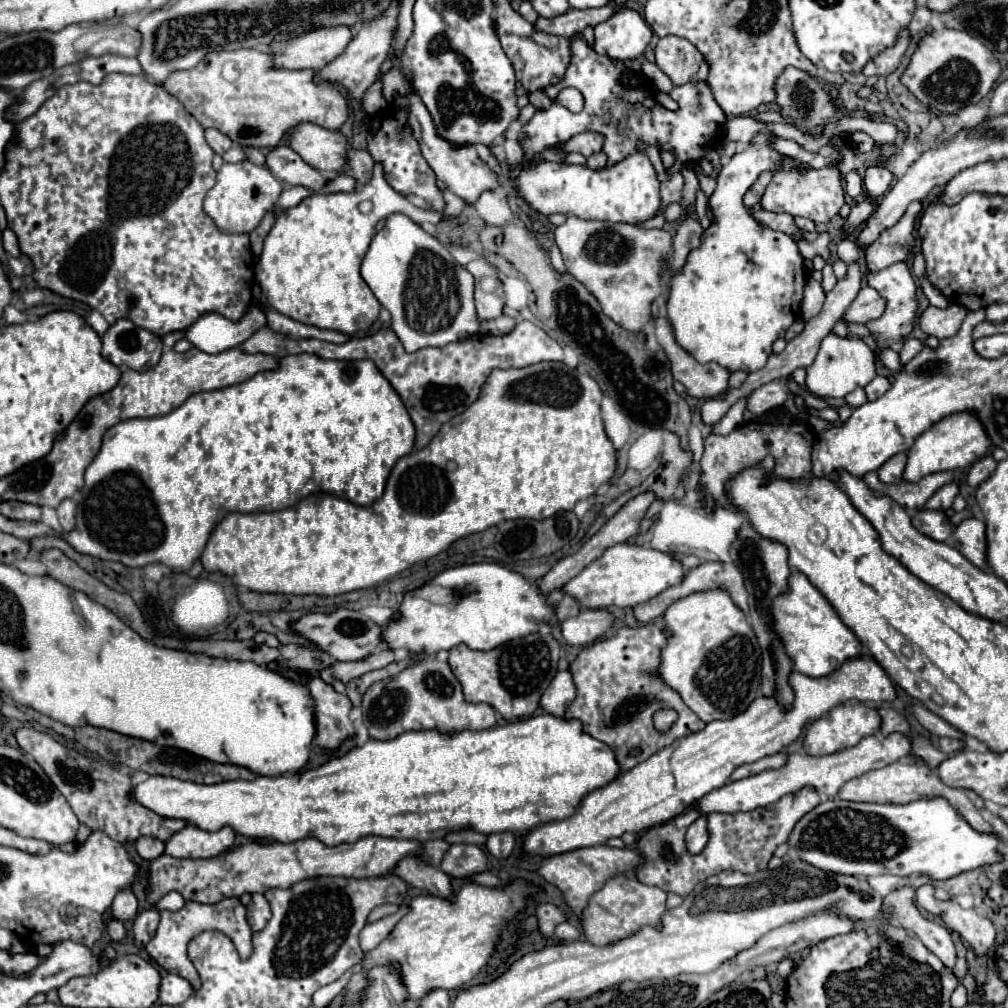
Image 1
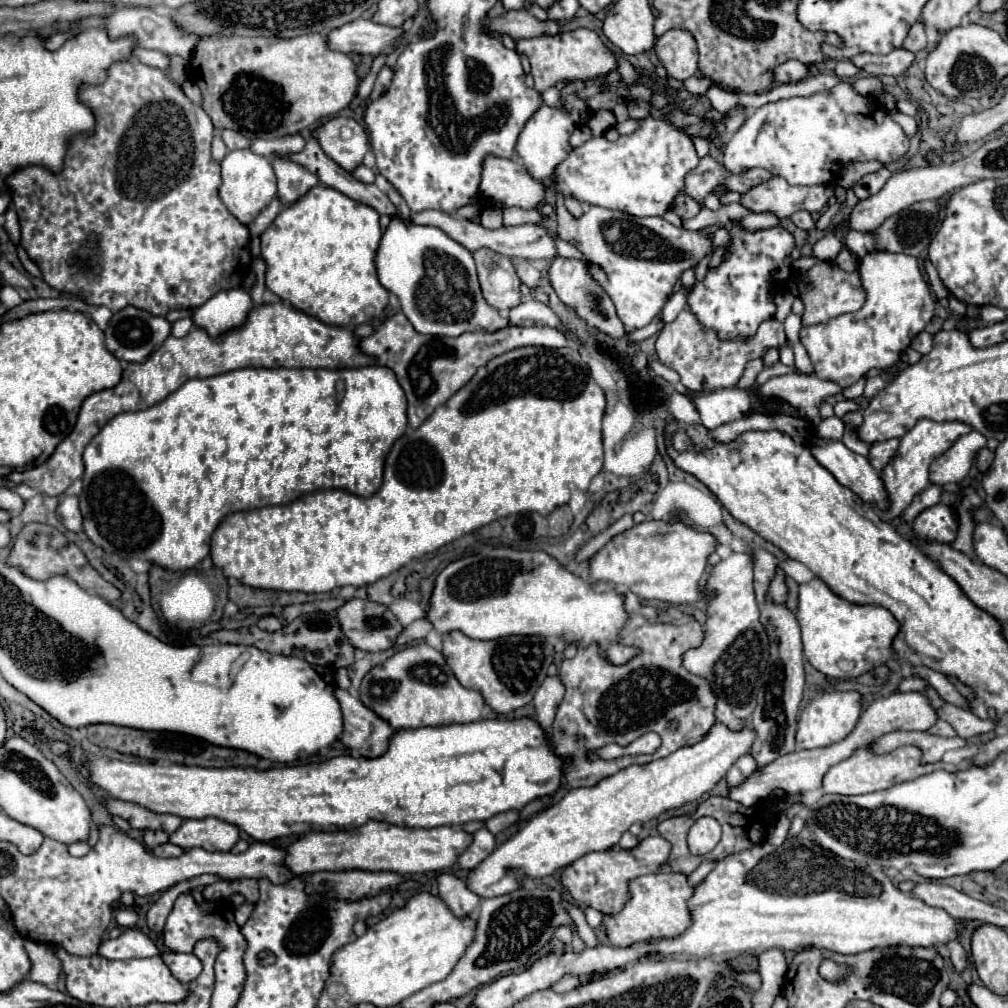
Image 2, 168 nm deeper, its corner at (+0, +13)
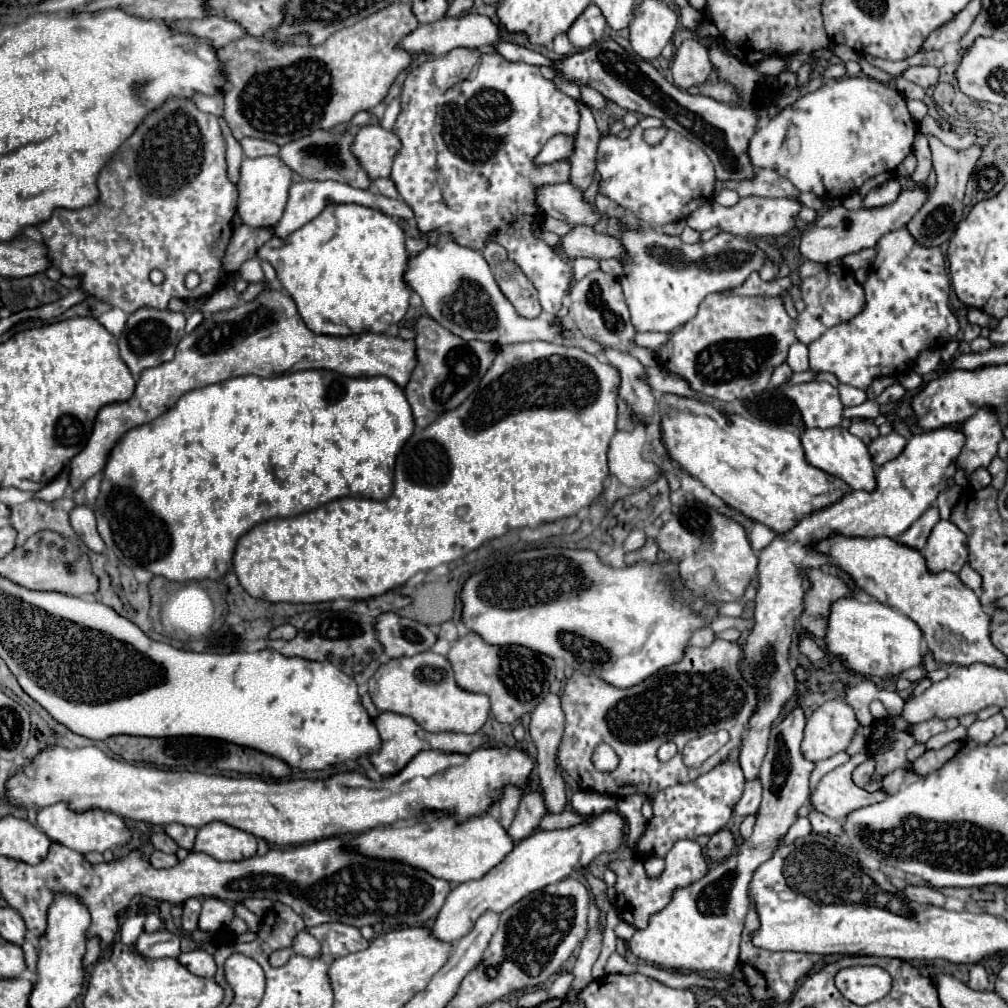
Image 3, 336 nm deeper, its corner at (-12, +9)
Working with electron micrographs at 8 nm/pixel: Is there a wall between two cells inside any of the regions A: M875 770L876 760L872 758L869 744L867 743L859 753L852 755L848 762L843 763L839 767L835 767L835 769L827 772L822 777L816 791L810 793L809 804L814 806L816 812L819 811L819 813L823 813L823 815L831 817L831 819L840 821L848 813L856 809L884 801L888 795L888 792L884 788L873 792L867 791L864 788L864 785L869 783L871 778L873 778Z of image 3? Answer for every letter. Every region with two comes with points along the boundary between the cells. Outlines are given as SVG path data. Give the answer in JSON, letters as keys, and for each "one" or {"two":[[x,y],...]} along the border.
{"A":{"two":[[871,758],[864,760],[851,772],[852,779],[859,786],[863,787]]}}

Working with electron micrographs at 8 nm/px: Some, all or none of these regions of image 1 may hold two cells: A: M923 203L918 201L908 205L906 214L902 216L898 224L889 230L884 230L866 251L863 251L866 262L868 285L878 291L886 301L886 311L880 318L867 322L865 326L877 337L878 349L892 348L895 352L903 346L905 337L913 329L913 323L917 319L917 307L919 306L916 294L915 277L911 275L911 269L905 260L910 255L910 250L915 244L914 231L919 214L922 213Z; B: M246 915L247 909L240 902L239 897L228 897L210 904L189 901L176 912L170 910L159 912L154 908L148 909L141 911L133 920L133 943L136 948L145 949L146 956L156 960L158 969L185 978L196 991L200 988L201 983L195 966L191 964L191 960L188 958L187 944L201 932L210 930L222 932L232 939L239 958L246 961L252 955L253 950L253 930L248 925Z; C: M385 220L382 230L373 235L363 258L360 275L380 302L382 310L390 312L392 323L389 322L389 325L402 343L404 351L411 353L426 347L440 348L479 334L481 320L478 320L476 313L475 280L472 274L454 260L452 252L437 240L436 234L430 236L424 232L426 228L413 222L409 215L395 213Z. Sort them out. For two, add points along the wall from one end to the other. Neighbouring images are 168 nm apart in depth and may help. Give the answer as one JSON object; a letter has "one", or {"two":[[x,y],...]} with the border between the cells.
{"A":{"two":[[904,261],[898,261],[876,272],[866,271]]},"B":{"two":[[160,912],[157,927],[152,937],[145,944],[145,948]]},"C":"one"}

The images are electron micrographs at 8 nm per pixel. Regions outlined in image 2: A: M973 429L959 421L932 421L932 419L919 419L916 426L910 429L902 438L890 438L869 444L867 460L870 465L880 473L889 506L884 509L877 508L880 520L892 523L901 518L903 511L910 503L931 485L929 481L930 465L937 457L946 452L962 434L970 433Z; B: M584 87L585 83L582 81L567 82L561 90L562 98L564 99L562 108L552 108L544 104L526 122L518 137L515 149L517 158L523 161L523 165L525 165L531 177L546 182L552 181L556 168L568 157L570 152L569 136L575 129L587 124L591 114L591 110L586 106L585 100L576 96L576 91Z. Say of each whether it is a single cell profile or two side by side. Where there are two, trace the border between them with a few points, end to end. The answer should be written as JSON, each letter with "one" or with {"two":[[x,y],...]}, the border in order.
{"A":{"two":[[899,438],[896,451],[878,471]]},"B":"one"}

